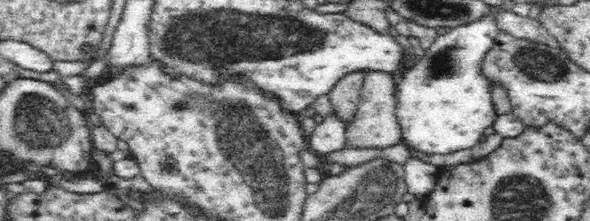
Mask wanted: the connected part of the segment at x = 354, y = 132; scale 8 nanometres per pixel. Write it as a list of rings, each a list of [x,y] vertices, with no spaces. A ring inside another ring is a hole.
[[[369,71],[363,82],[360,94],[360,104],[356,106],[353,122],[349,122],[344,146],[347,148],[391,148],[402,142],[401,127],[395,117],[396,107],[396,75],[381,71]]]

